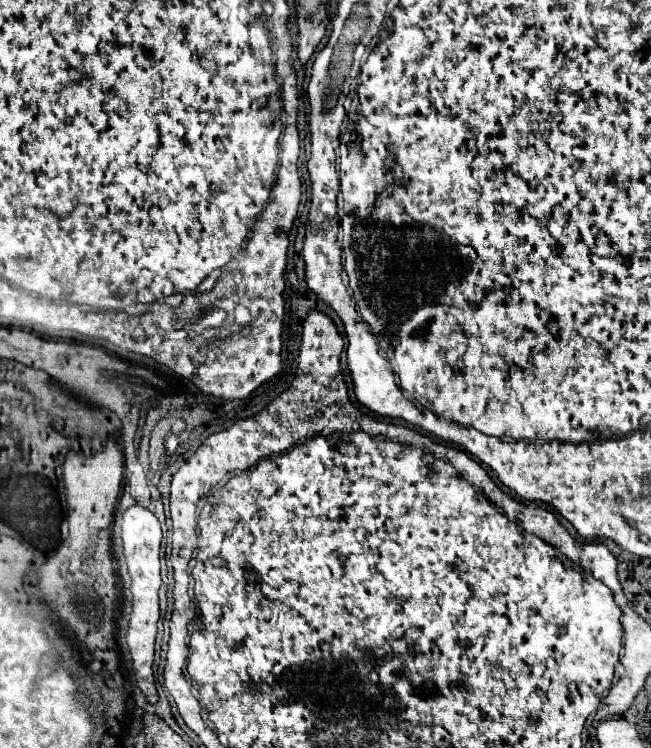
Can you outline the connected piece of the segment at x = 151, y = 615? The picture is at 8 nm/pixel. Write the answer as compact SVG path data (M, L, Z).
M134 505L124 511L122 517L122 547L124 557L128 565L128 573L132 579L130 593L132 593L132 613L128 621L128 651L132 657L132 669L138 681L138 687L142 689L146 701L158 701L158 693L154 687L154 675L152 675L152 661L154 661L154 639L156 639L156 623L160 617L158 609L158 589L160 589L160 541L162 531L158 519L144 507Z

